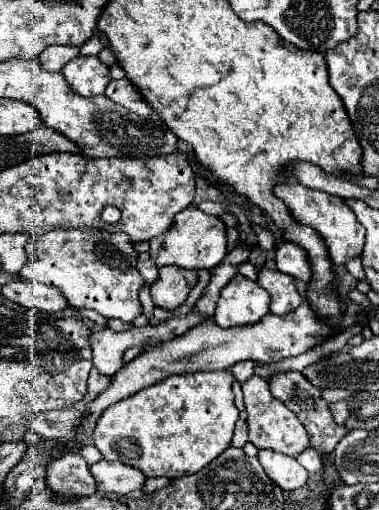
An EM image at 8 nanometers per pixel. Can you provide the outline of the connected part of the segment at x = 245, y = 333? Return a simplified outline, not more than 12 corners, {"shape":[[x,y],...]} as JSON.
{"shape":[[306,301],[288,315],[224,329],[212,319],[148,347],[112,377],[72,443],[90,445],[112,403],[170,375],[274,363],[330,333]]}

